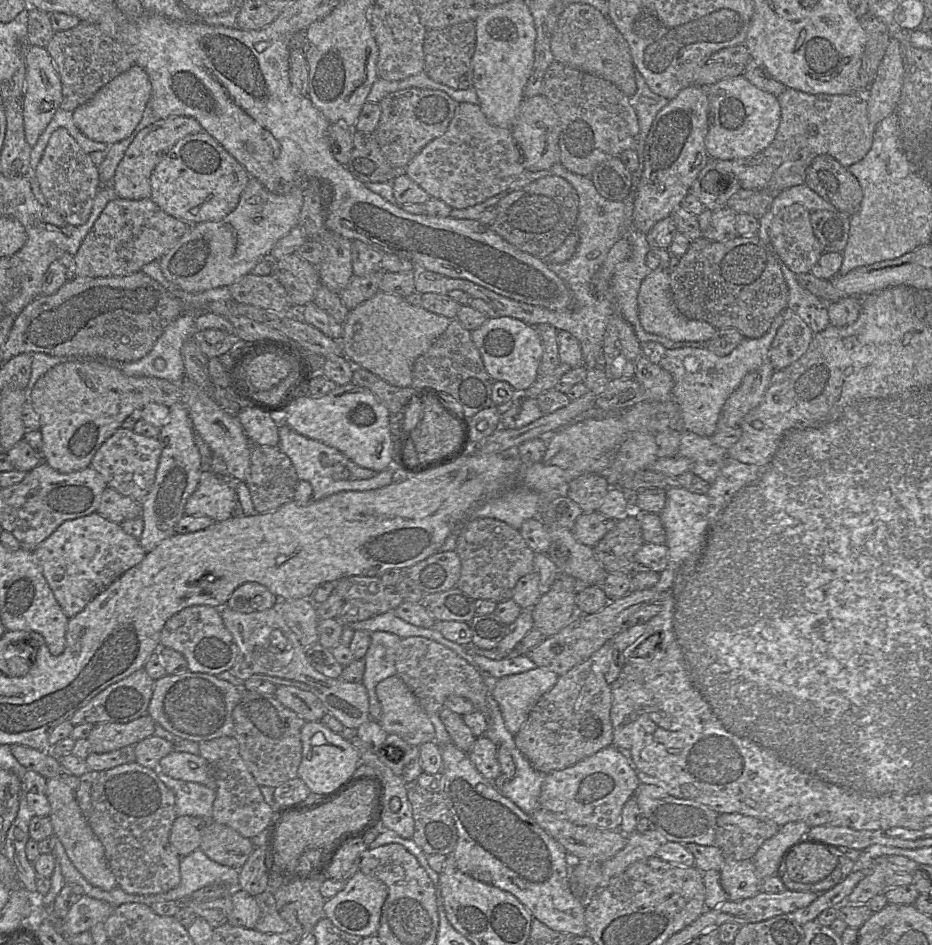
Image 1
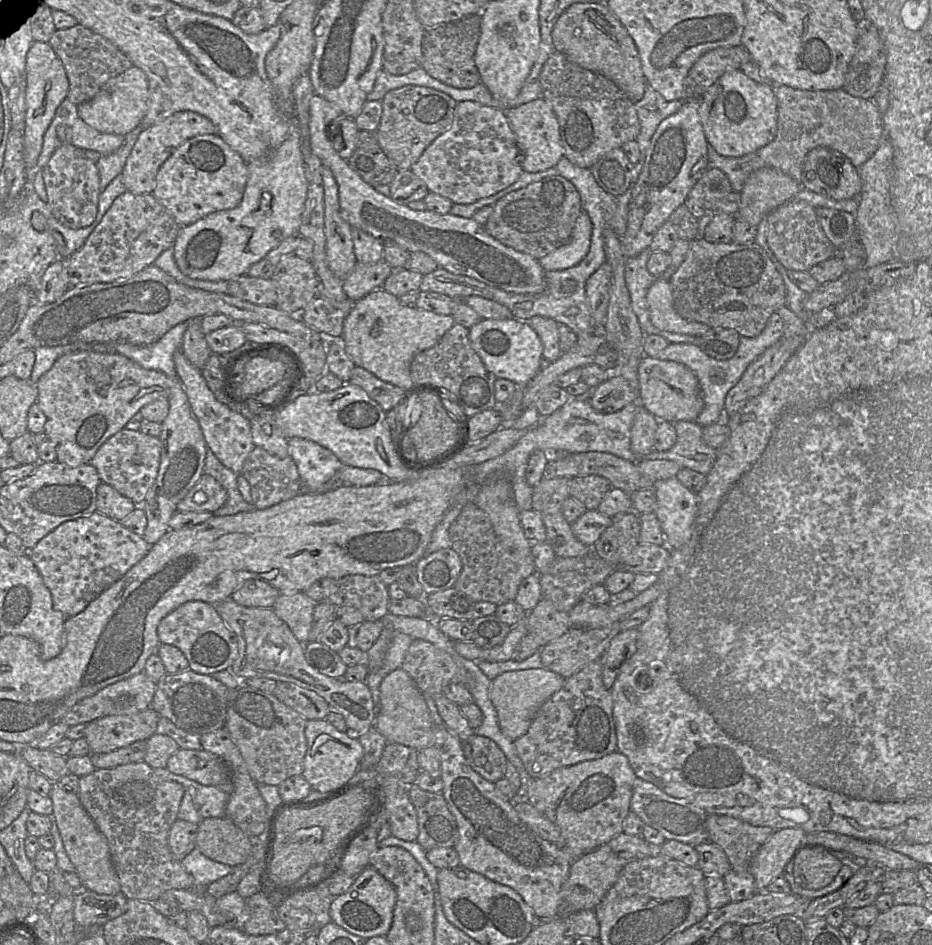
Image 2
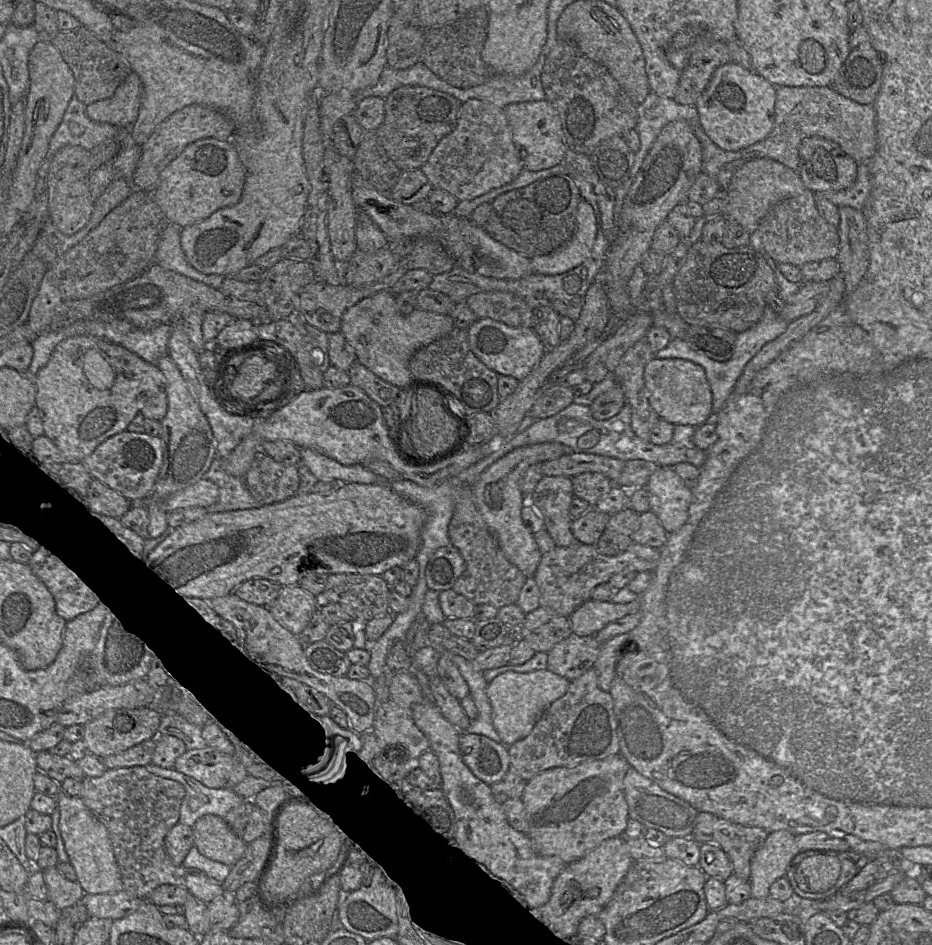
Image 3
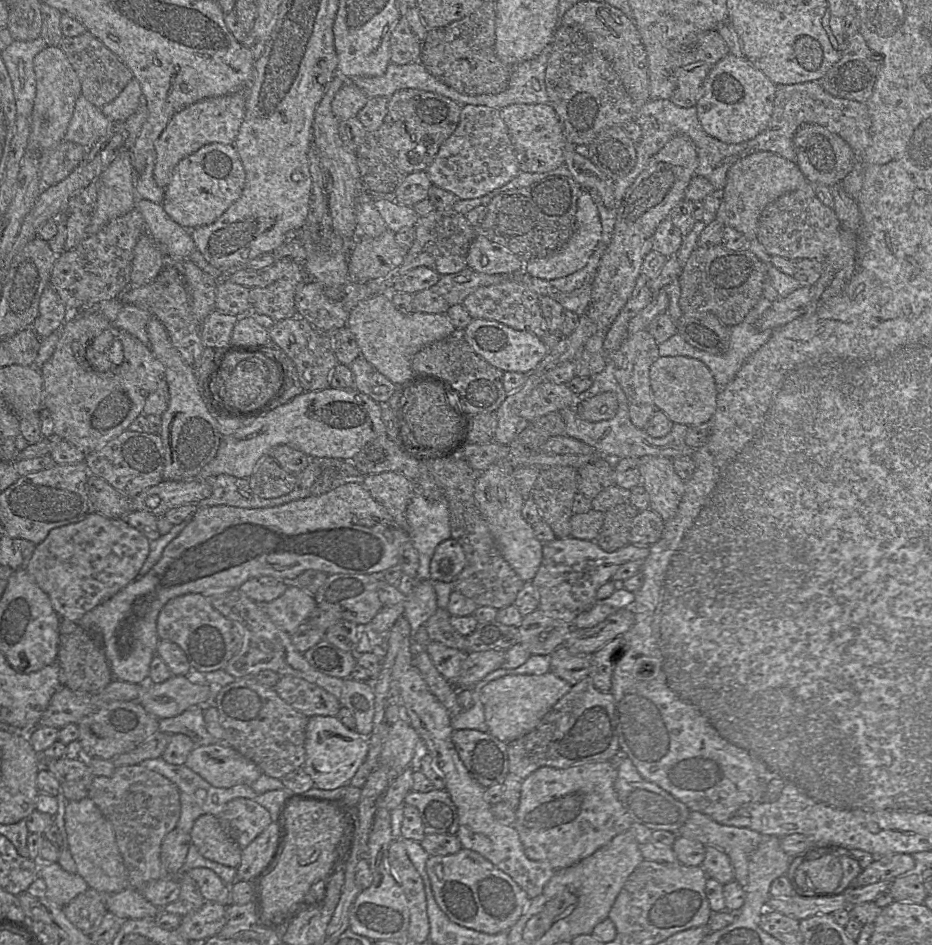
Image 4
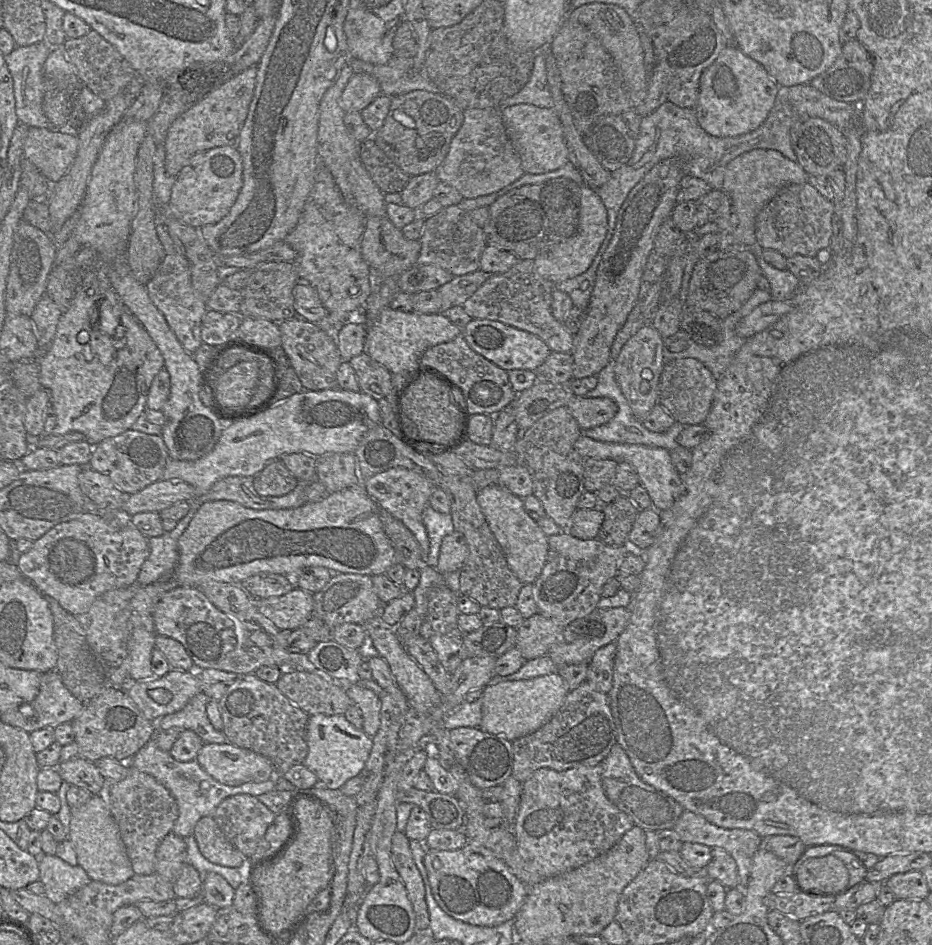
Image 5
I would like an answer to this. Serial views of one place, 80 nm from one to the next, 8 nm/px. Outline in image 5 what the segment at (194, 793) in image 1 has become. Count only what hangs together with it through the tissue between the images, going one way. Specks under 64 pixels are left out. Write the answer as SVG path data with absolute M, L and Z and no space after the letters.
M153 738L140 748L127 763L130 767L153 776L175 798L178 805L178 817L172 832L183 838L192 835L200 818L213 816L215 809L227 797L237 794L249 794L256 797L274 790L276 785L275 777L264 782L247 782L238 786L222 784L209 775L196 759L188 762L177 761L169 751L161 750Z

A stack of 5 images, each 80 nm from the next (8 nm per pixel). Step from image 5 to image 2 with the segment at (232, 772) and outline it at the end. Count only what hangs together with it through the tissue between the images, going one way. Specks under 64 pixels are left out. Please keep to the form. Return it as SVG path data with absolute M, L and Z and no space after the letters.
M179 749L167 761L166 768L202 785L216 786L230 794L231 772L218 756L201 750Z

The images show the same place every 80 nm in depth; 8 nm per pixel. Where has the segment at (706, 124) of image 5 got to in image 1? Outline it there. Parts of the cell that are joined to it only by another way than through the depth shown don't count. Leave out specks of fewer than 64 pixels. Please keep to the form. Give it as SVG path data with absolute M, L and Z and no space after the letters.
M740 75L709 86L707 98L708 131L705 145L710 158L748 158L763 151L773 142L781 119L781 108L776 96L760 90Z

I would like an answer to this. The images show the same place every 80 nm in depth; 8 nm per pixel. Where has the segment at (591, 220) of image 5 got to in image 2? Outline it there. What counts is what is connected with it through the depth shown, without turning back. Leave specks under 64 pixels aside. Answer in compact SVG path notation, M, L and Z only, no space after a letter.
M585 211L579 214L571 238L553 252L538 259L545 271L564 270L577 265L588 254L592 222Z

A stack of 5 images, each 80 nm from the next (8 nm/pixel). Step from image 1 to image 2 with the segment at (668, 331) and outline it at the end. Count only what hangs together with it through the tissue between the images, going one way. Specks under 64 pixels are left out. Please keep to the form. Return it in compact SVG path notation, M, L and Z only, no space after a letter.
M664 277L655 278L646 299L651 323L660 330L700 336L710 329L704 323L686 320L677 313L674 308L671 284Z

